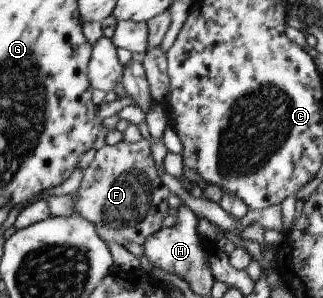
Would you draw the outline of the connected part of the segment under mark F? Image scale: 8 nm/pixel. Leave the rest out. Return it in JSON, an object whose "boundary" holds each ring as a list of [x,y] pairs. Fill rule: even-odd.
{"boundary":[[[145,139],[133,144],[119,141],[113,146],[103,145],[93,154],[93,160],[83,173],[79,187],[73,193],[75,204],[73,204],[73,215],[81,216],[89,220],[95,226],[97,236],[106,244],[125,244],[130,242],[135,245],[142,245],[143,241],[150,234],[155,234],[161,228],[162,219],[167,217],[167,196],[169,190],[161,183],[159,175],[149,152],[149,142]]]}

